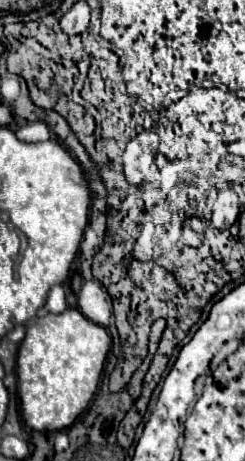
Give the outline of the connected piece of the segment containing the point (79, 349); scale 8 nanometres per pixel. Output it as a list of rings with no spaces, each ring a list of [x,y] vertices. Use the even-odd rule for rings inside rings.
[[[68,308],[62,314],[42,314],[38,316],[26,330],[26,338],[18,348],[18,394],[22,402],[22,418],[28,428],[40,432],[54,432],[68,428],[88,406],[92,400],[100,372],[104,366],[104,358],[110,350],[110,336],[100,326],[82,316],[78,308]]]

